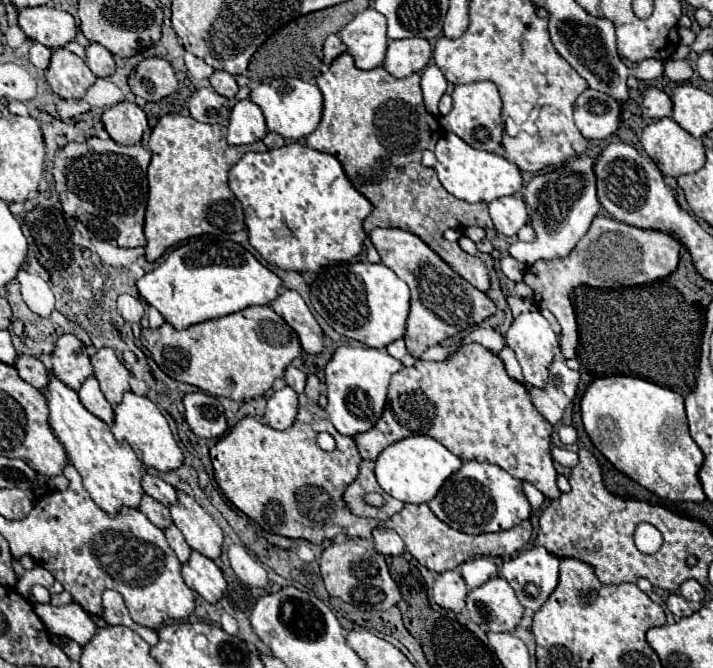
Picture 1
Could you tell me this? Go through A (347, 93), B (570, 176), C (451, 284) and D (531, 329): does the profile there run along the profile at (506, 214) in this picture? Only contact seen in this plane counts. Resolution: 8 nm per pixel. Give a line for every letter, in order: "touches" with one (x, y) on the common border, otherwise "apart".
A: touches (489, 215)
B: touches (526, 208)
C: apart
D: apart

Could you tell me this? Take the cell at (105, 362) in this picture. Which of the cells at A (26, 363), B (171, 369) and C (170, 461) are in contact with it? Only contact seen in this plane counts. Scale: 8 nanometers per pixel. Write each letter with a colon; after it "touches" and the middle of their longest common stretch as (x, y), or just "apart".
A: apart
B: apart
C: touches (122, 397)

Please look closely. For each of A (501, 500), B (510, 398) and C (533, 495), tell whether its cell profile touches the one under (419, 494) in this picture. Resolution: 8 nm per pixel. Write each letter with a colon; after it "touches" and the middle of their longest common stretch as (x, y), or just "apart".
A: touches (445, 480)
B: touches (423, 435)
C: apart

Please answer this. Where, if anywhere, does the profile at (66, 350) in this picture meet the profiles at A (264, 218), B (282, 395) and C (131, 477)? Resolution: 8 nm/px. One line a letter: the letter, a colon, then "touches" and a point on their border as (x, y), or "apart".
A: apart
B: apart
C: touches (63, 381)

